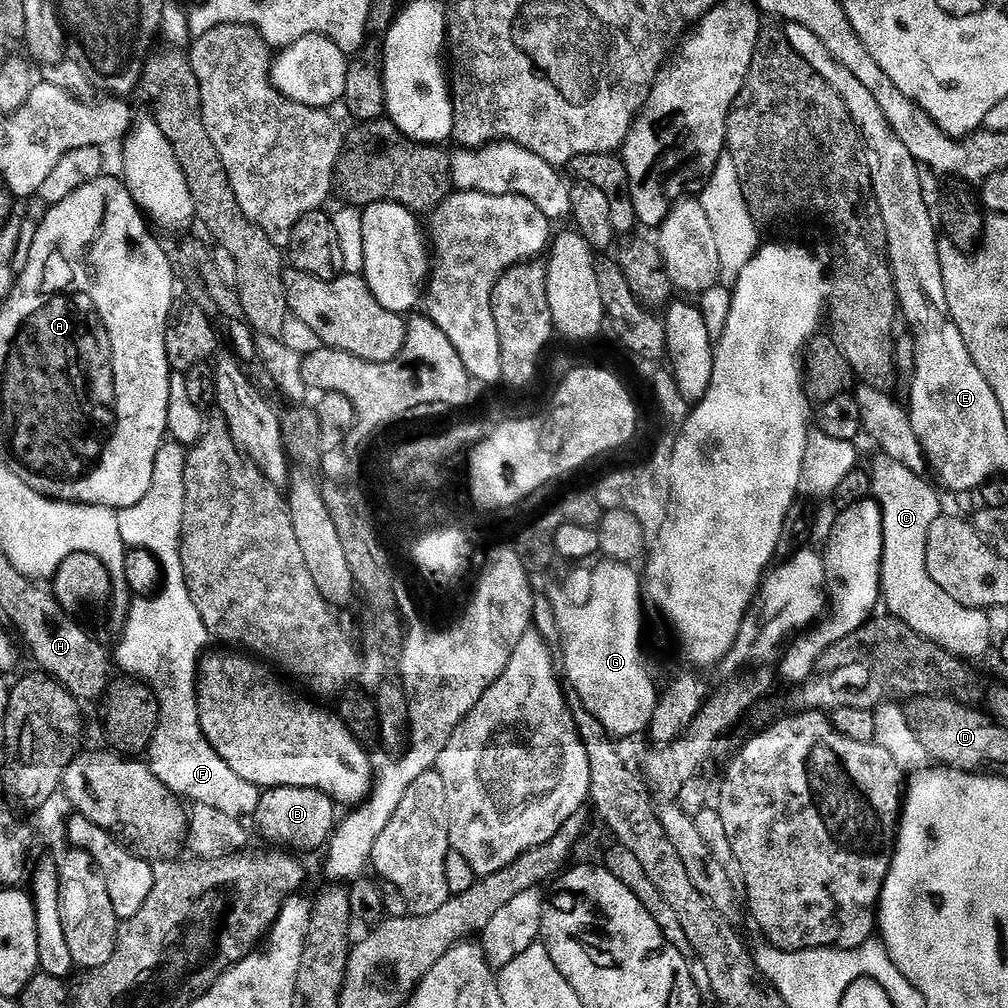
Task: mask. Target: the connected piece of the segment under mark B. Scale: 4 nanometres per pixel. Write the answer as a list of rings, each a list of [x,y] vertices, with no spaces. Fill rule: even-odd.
[[[271,788],[261,793],[252,820],[259,832],[274,843],[271,845],[294,852],[310,852],[323,849],[331,839],[338,818],[335,810],[335,801],[316,788]]]

